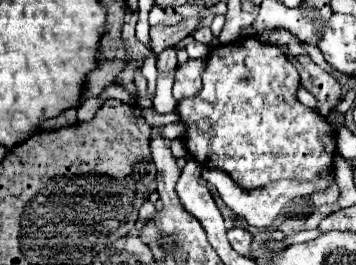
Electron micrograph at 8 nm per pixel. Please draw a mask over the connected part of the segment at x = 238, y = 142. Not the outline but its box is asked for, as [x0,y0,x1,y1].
[174,36,340,214]

